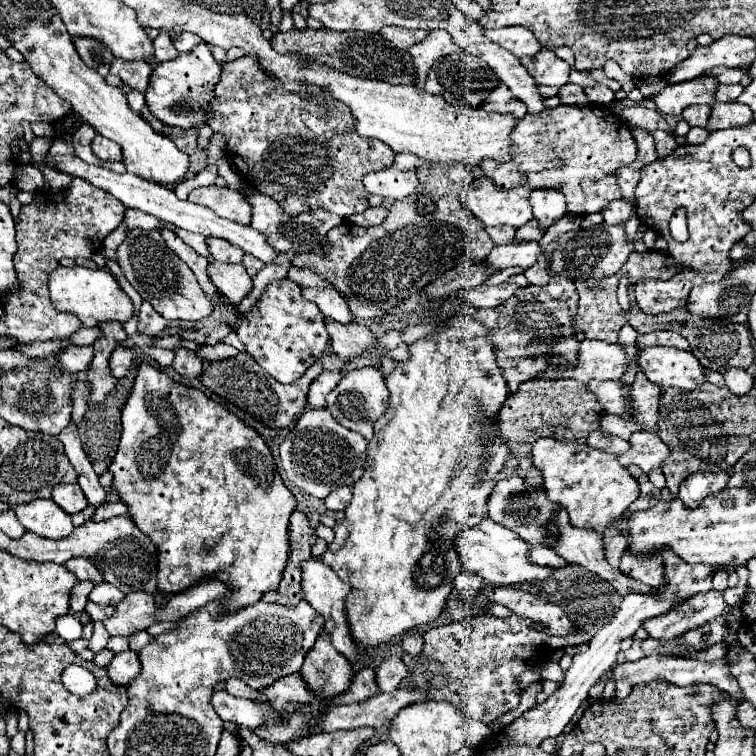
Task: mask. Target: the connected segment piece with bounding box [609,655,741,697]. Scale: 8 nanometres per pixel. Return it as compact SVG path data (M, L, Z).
M649 655L649 657L643 657L643 659L635 661L635 663L621 663L621 665L613 667L611 673L609 673L609 681L613 681L613 683L627 681L631 685L651 683L651 681L665 681L665 683L679 685L679 687L709 683L709 685L715 685L721 691L727 691L729 695L741 697L739 695L739 685L735 681L735 677L731 675L725 659L715 659L715 661L703 663L703 661L697 661L697 659L683 659L683 657L669 657L669 655Z

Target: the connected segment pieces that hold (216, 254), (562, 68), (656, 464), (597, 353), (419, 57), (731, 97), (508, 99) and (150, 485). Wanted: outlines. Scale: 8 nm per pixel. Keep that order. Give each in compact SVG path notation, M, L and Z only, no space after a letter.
M209 237L207 239L207 245L209 245L209 251L213 255L213 259L219 259L223 263L241 263L245 251L223 241L223 239L215 239L215 237Z
M541 49L533 57L523 57L521 65L535 77L535 81L539 81L539 85L561 87L569 83L569 65L551 49Z
M637 431L629 439L631 449L619 455L619 463L623 467L637 465L643 473L659 469L663 461L671 455L671 449L661 441L657 431Z
M581 341L579 343L579 363L577 367L567 367L563 359L551 359L543 379L561 379L571 377L579 383L587 383L589 379L621 379L629 369L629 357L625 347L619 343L603 343L603 341Z
M437 29L429 31L429 35L427 35L425 41L421 41L419 45L415 45L415 47L409 49L411 57L415 59L417 73L419 73L417 85L423 87L427 71L431 69L431 65L439 57L445 57L445 55L451 55L451 53L457 53L457 51L461 51L461 49L453 43L453 39L451 39L451 35L447 31L437 31Z
M741 83L719 85L719 89L717 89L717 101L735 101L743 91L745 91L745 87Z
M503 83L489 93L489 97L483 101L481 107L483 107L485 111L489 111L489 113L491 113L491 111L511 113L515 119L521 119L521 117L525 115L525 105L523 105L519 99L515 99Z
M145 361L137 369L137 375L135 375L135 381L131 387L131 395L127 397L127 401L121 409L121 423L123 423L123 431L121 431L121 439L117 445L117 453L109 465L109 471L113 475L113 487L119 491L119 497L123 499L123 503L127 503L129 515L135 521L135 525L143 533L147 533L155 541L155 545L159 545L159 573L157 573L159 591L157 593L180 593L187 589L187 585L193 585L193 581L197 581L197 579L219 577L233 589L229 599L223 599L221 603L225 605L227 611L237 611L241 607L257 603L263 593L275 591L281 583L283 567L287 565L287 557L291 551L289 517L295 511L297 503L295 503L293 493L285 487L281 475L277 473L277 465L273 461L273 455L271 455L265 439L253 427L249 427L245 421L241 421L237 415L227 411L221 403L209 399L201 389L193 389L193 387L175 383L165 371L153 367Z

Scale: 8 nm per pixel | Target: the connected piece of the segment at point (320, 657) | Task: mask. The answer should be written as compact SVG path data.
M325 631L319 633L311 653L307 653L301 675L323 699L343 693L353 677L351 663L331 645Z

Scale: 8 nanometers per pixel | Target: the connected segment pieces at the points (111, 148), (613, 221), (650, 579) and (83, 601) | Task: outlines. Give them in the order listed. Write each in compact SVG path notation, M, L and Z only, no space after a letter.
M97 135L93 139L93 153L99 157L99 159L105 159L105 161L121 161L121 149L117 143L109 141L107 137L103 135Z
M625 199L613 201L613 203L607 205L607 209L603 211L603 217L605 217L605 223L607 223L607 225L623 225L623 223L627 223L633 215L635 215L635 205L631 205L631 203L625 201Z
M625 549L619 561L619 569L629 577L651 587L663 581L663 559L659 557L659 553L653 553L649 557L637 557L635 553Z
M77 581L69 593L69 605L71 605L71 611L77 613L77 611L83 611L85 605L89 603L89 593L93 589L93 581Z

